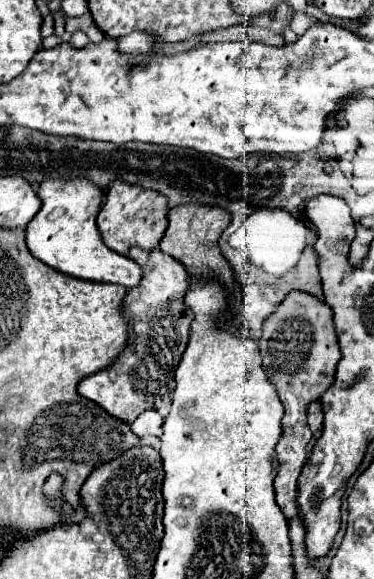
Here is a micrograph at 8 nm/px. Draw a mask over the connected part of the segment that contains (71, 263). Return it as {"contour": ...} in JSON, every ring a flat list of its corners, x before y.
{"contour":[[58,178,42,180,38,196,42,200,42,208,26,228,26,244,38,260,80,280,112,282,126,288,140,284,142,268,128,256,110,250,100,238,96,216,102,208,102,188,86,182,86,178]]}

